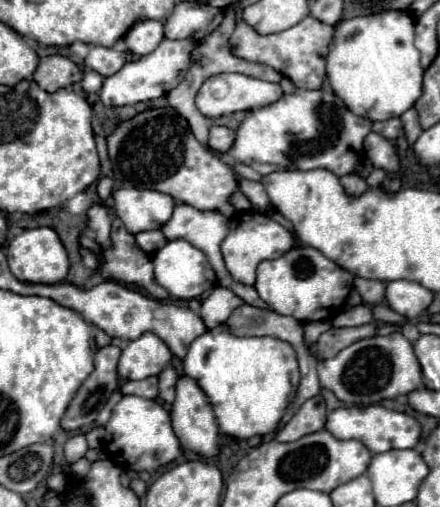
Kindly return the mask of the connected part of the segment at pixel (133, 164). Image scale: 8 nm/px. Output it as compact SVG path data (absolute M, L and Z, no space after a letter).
M171 107L149 109L129 121L117 125L107 137L109 161L115 179L121 185L133 183L139 189L155 189L183 201L199 211L219 211L225 217L233 215L229 197L239 187L237 173L225 165L211 149L201 145L189 131L187 121Z

